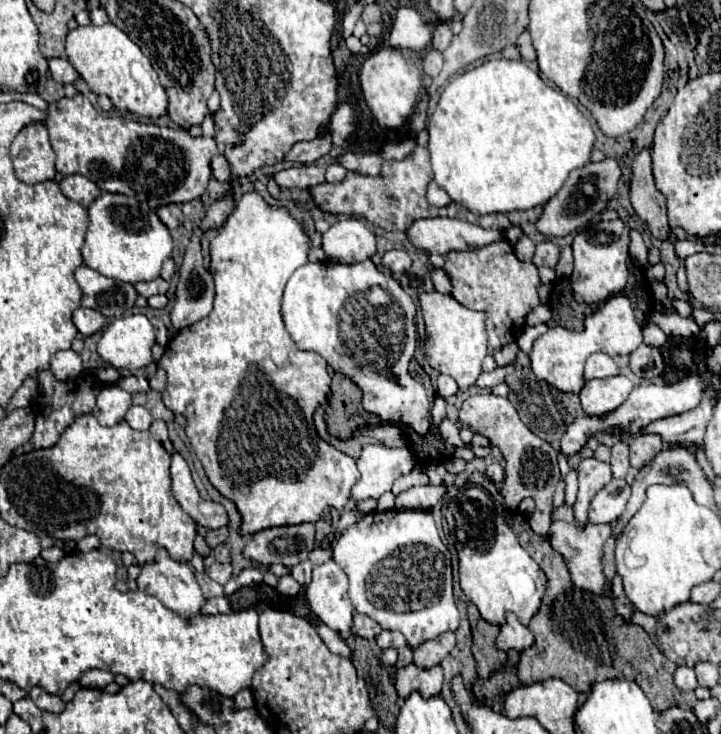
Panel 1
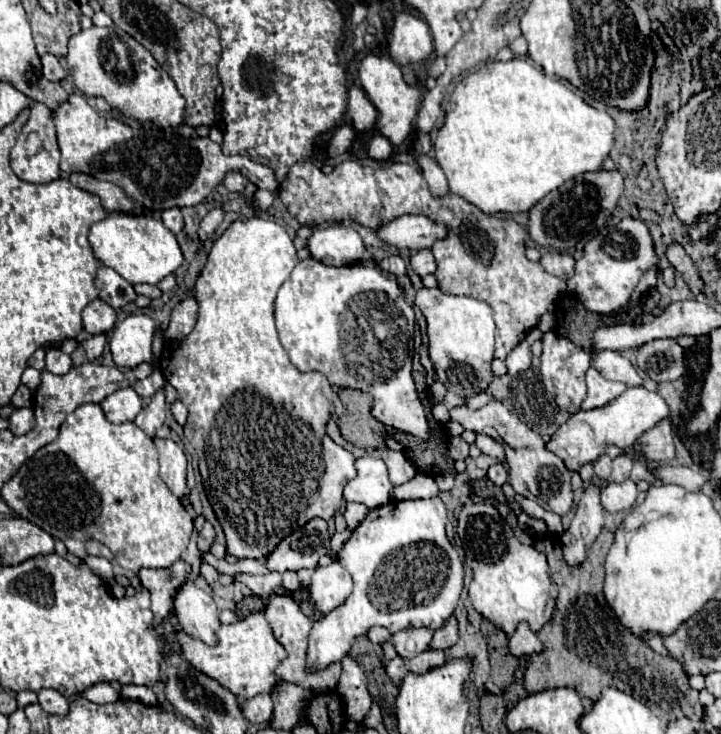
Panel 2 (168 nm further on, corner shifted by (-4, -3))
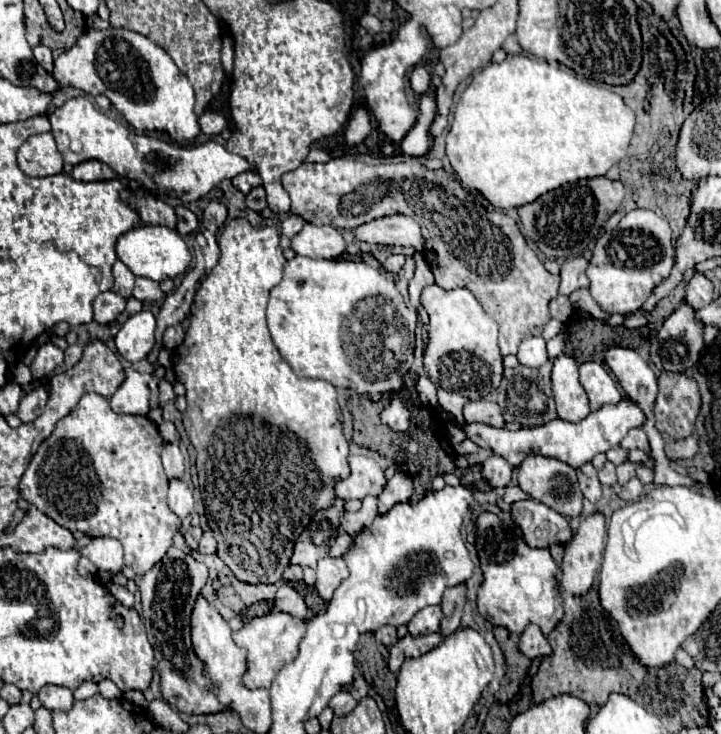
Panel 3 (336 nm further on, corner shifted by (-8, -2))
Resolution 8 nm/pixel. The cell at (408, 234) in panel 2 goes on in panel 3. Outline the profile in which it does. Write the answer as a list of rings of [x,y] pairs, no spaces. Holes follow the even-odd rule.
[[[402,214],[384,216],[372,222],[366,222],[352,230],[356,240],[362,242],[374,242],[374,244],[386,244],[386,246],[412,246],[416,250],[422,250],[422,234],[420,226],[410,218]]]

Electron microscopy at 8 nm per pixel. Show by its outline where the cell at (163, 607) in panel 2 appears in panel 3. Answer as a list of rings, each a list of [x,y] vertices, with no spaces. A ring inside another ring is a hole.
[[[170,546],[166,558],[152,566],[142,576],[142,582],[138,586],[144,604],[142,618],[148,630],[148,642],[154,648],[156,670],[160,672],[162,696],[170,706],[184,714],[210,714],[226,708],[214,696],[210,682],[202,676],[204,664],[194,654],[190,642],[190,614],[206,582],[208,568],[202,562],[194,560],[190,554],[184,554],[176,546]]]

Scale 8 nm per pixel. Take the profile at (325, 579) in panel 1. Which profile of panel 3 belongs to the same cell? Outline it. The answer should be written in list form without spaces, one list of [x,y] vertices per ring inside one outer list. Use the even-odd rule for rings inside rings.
[[[322,558],[318,562],[318,568],[316,568],[316,590],[318,594],[322,596],[324,602],[328,602],[334,594],[334,590],[338,588],[338,584],[348,578],[348,568],[346,568],[346,562],[342,558]]]

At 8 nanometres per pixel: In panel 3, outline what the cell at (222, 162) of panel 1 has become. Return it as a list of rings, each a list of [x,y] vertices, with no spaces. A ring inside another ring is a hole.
[[[246,170],[246,172],[238,174],[238,176],[234,176],[234,178],[232,178],[232,184],[234,184],[240,192],[248,194],[254,186],[260,186],[262,180],[260,180],[260,176],[258,176],[254,170]]]

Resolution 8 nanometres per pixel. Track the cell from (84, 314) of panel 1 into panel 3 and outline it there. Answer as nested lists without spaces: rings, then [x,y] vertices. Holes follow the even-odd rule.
[[[112,290],[102,292],[94,300],[94,320],[100,324],[114,322],[118,314],[124,312],[124,306],[126,306],[126,300],[122,296],[114,294]]]

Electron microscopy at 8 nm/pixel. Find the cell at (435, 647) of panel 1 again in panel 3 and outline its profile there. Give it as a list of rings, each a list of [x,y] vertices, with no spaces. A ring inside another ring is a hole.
[[[458,584],[458,586],[450,586],[446,590],[446,594],[442,596],[442,624],[440,624],[440,632],[442,636],[452,634],[454,630],[460,628],[460,616],[462,616],[462,608],[464,608],[464,594],[466,594],[466,584]]]

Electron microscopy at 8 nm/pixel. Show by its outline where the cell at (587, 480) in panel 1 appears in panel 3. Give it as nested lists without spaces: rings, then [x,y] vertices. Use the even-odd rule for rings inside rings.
[[[592,514],[586,518],[574,538],[566,544],[566,554],[562,562],[562,588],[564,592],[584,598],[592,588],[604,554],[604,526],[602,514]]]

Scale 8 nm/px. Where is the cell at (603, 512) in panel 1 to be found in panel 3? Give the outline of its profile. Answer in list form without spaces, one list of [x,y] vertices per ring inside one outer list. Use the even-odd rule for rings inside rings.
[[[632,478],[626,486],[622,486],[622,492],[620,492],[620,496],[624,500],[630,500],[630,502],[638,500],[640,494],[642,494],[642,482],[638,478]]]

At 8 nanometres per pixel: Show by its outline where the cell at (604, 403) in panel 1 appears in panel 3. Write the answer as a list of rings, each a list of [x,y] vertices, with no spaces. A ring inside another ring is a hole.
[[[584,362],[578,366],[580,374],[580,384],[584,386],[588,398],[590,398],[590,408],[598,410],[604,404],[614,404],[620,402],[620,392],[616,388],[614,378],[606,372],[606,368],[598,362]]]

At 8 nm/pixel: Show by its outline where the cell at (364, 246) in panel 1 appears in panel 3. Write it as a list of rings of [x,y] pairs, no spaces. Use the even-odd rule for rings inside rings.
[[[310,222],[292,238],[292,250],[306,258],[338,258],[346,250],[346,242],[334,226],[314,226]]]

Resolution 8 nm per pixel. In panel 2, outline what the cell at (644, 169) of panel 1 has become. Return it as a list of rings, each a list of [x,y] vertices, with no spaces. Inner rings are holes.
[[[678,243],[668,245],[666,257],[668,257],[670,265],[672,265],[676,271],[682,273],[682,277],[684,277],[684,281],[690,285],[692,293],[698,295],[698,293],[702,291],[702,281],[700,281],[700,277],[698,277],[698,273],[696,273],[694,263],[692,263],[690,257],[686,255],[686,251],[682,249],[682,245],[678,245]]]

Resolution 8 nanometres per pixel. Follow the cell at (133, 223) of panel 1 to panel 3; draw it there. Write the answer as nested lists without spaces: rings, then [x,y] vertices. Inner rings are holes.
[[[140,224],[122,234],[116,244],[116,254],[136,276],[144,276],[156,282],[184,274],[192,260],[186,242],[176,230],[170,230],[166,226],[150,226],[150,224]]]

